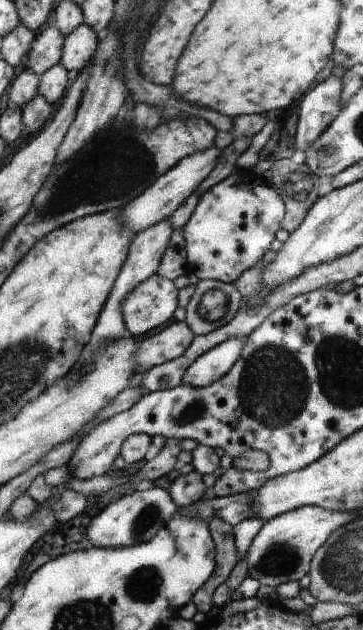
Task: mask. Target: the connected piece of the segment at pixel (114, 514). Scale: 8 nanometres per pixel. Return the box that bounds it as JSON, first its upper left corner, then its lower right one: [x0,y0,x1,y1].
[86,485,178,549]

